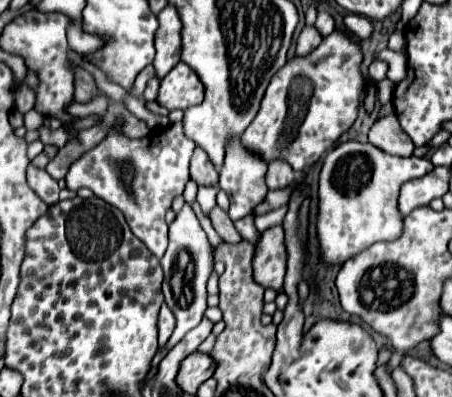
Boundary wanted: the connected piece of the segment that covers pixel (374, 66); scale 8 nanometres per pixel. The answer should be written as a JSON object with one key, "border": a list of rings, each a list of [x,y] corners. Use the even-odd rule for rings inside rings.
{"border":[[[371,62],[371,66],[367,68],[367,74],[371,76],[371,80],[375,84],[385,78],[385,72],[387,72],[387,64],[385,62]]]}

